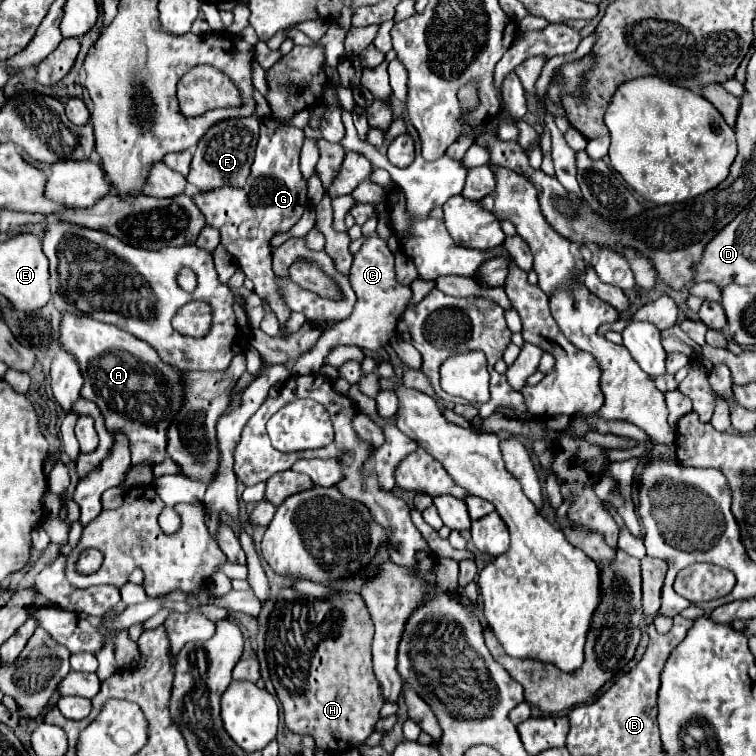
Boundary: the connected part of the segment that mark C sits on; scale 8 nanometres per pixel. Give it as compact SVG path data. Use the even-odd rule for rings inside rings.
M370 218L362 226L362 236L364 236L362 248L354 254L354 262L350 268L350 282L352 282L352 290L356 292L354 310L346 320L340 320L322 332L316 346L310 352L302 354L294 362L294 366L292 366L294 374L316 374L320 370L324 358L328 356L328 352L340 344L342 346L360 346L370 352L386 346L390 336L396 330L396 318L404 312L406 304L412 298L410 286L402 286L396 280L394 254L390 252L388 244L384 240L380 240L376 234L376 218Z

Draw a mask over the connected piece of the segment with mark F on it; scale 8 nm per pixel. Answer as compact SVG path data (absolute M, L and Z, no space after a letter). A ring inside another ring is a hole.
M254 116L224 120L216 126L212 126L212 130L208 130L208 134L204 134L204 138L200 140L200 144L194 152L188 182L194 184L196 190L202 194L208 190L212 192L226 184L242 188L246 184L246 178L250 176L250 166L252 166L256 142L258 142L258 126L260 126L260 120Z

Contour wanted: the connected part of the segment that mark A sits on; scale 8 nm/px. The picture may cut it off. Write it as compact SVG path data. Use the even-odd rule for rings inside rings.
M64 314L60 334L62 334L60 346L64 346L66 350L72 350L76 354L76 360L80 362L80 370L84 376L82 396L96 402L96 406L100 408L100 412L104 416L104 424L112 436L118 432L128 438L130 452L132 452L132 464L162 462L166 458L168 428L184 404L182 372L178 368L162 362L158 352L152 346L148 346L148 342L144 342L124 330L118 330L116 326L108 326L108 324L96 322L92 318Z

